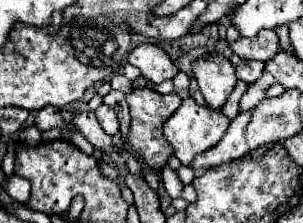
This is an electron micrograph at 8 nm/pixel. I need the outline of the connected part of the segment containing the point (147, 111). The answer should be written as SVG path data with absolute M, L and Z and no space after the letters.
M139 87L139 89L133 89L127 95L127 103L129 103L129 111L131 111L131 125L129 125L129 135L127 135L127 141L125 141L123 149L131 157L135 157L143 167L161 175L169 157L173 157L171 145L163 137L163 123L177 111L177 107L181 105L181 97L177 93L161 95L153 89L141 89Z

